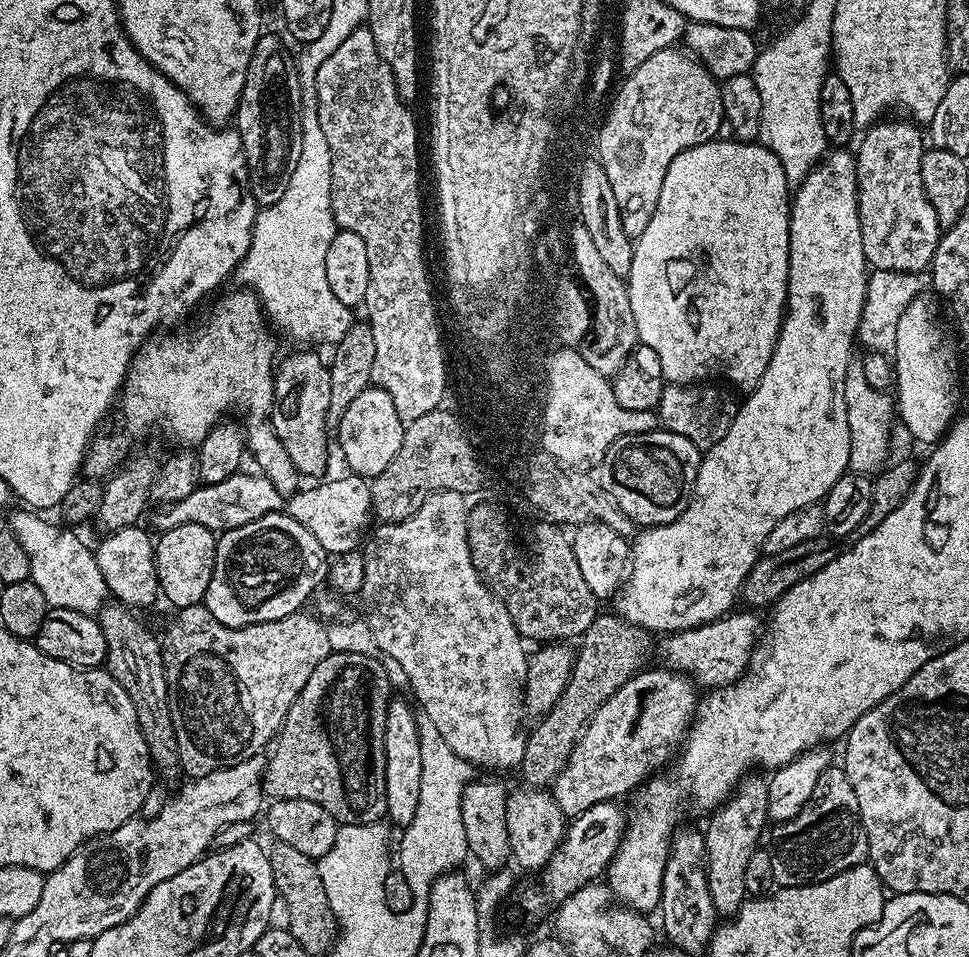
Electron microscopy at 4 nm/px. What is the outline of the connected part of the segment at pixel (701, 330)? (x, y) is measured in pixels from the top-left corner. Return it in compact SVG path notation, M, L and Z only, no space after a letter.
M735 138L724 139L707 140L704 144L682 150L682 154L678 154L678 158L670 162L670 170L666 170L666 178L662 178L662 194L658 196L654 218L650 218L650 226L646 226L646 230L642 230L642 234L634 240L626 287L631 309L634 310L639 343L654 350L660 363L660 374L669 384L691 384L712 378L708 376L725 376L736 384L755 385L770 366L788 303L788 221L790 219L788 175L784 173L780 159L769 148L764 147L763 143Z

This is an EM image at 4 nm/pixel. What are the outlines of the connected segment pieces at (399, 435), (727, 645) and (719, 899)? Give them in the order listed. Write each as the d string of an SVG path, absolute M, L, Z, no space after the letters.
M369 386L362 390L354 402L346 408L341 416L338 433L340 433L340 452L344 460L353 468L360 478L371 478L382 474L390 462L394 462L394 454L402 446L406 424L400 420L394 401L385 389Z
M735 611L725 618L705 622L699 628L690 628L675 633L671 637L672 660L677 669L700 672L701 676L711 686L727 686L735 684L741 679L740 674L748 664L748 655L752 652L752 642L756 638L756 631L760 628L760 620L755 611Z
M745 775L735 785L731 795L713 811L717 812L713 814L712 821L704 832L710 898L717 913L720 914L731 913L744 902L746 891L743 874L746 873L746 864L752 852L761 843L760 835L764 832L764 824L769 823L768 781L763 775L761 777L750 775Z

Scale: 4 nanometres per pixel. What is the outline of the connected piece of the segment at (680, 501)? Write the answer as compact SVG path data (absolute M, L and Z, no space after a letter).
M667 430L639 432L612 443L602 465L602 484L614 496L617 509L639 526L672 524L694 499L701 461L701 449L682 434Z

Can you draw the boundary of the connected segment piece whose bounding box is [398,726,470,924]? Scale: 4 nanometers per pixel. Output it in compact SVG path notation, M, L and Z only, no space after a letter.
M431 726L421 727L420 745L422 746L422 790L418 794L418 810L414 810L414 818L403 829L404 837L400 840L400 864L398 871L406 878L410 885L412 895L411 911L417 913L416 921L422 920L428 923L428 896L432 893L432 887L440 877L455 873L456 868L464 859L469 859L466 830L463 828L462 810L460 798L462 781L456 775L459 774L462 761L453 752L452 748L444 741L442 734Z

